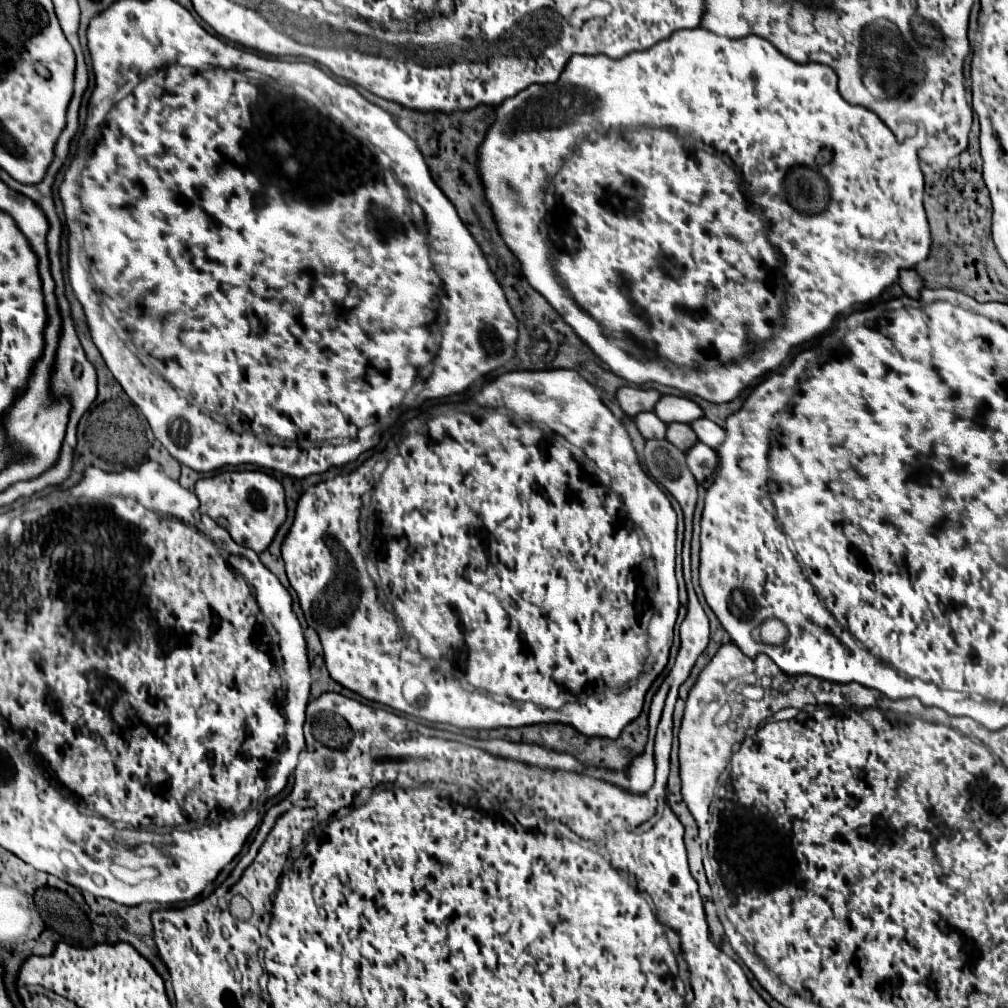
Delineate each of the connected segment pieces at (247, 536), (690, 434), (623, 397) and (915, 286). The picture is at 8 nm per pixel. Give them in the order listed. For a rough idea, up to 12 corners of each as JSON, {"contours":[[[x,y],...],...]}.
{"contours":[[[262,470],[198,480],[202,514],[262,554],[288,516]],[[670,424],[666,440],[682,452],[698,442],[688,424]],[[622,386],[616,394],[628,416],[654,410],[658,390]],[[900,270],[900,286],[910,298],[924,288],[916,270]]]}

